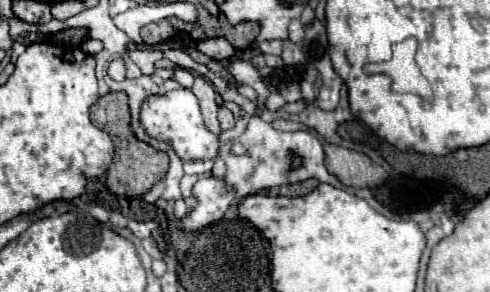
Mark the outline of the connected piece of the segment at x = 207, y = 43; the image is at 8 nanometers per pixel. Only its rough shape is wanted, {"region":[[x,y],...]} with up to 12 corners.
{"region":[[226,38],[200,40],[196,46],[214,60],[226,60],[234,46]]}

